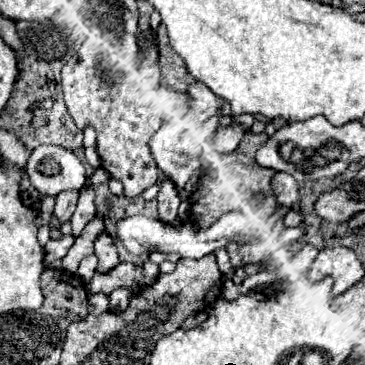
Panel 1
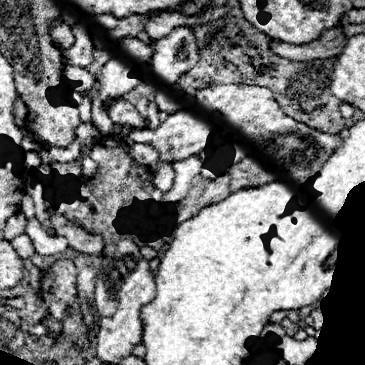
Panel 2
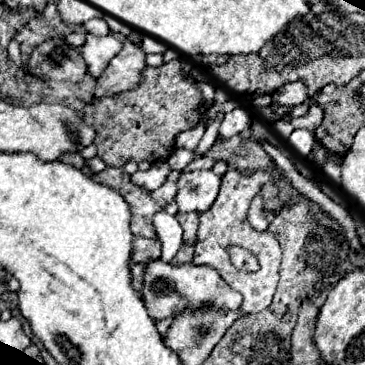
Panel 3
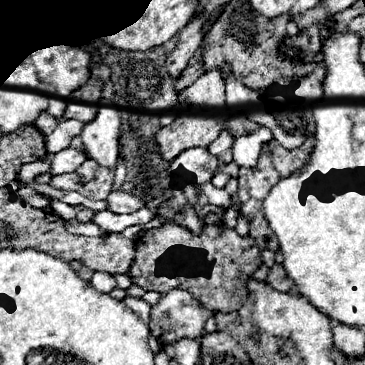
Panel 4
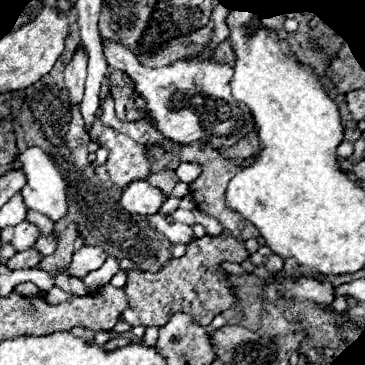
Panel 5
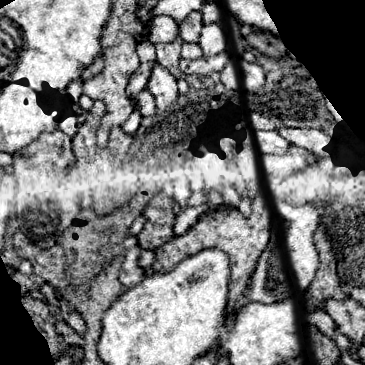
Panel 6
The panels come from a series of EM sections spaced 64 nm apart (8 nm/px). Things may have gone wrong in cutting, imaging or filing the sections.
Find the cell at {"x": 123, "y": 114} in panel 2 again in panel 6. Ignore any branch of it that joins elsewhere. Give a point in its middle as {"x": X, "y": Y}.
{"x": 160, "y": 83}

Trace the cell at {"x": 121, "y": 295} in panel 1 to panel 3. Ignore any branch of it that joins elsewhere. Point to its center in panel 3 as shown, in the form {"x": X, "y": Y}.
{"x": 293, "y": 93}

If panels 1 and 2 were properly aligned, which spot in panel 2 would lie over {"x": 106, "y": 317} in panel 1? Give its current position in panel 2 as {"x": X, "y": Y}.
{"x": 53, "y": 20}

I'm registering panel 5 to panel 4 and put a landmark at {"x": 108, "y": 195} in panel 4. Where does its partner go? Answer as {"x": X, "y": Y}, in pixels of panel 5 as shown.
{"x": 79, "y": 251}

